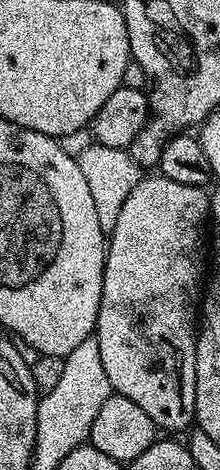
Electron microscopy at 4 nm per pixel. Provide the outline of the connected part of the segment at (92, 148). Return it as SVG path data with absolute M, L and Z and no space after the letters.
M87 128L73 130L73 134L58 137L61 150L65 154L76 157L81 166L81 174L85 174L85 182L92 193L93 204L97 211L97 220L105 234L110 234L116 225L117 214L121 206L129 198L133 186L137 186L141 179L141 169L132 158L130 151L121 148L106 148L104 144L93 142L93 136Z

